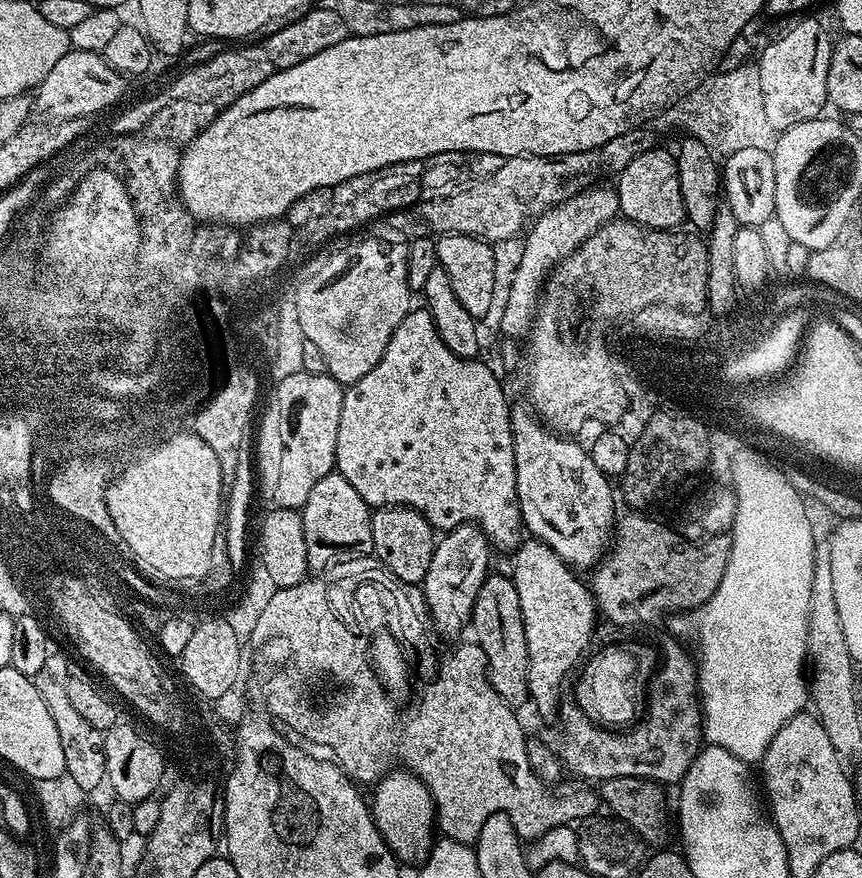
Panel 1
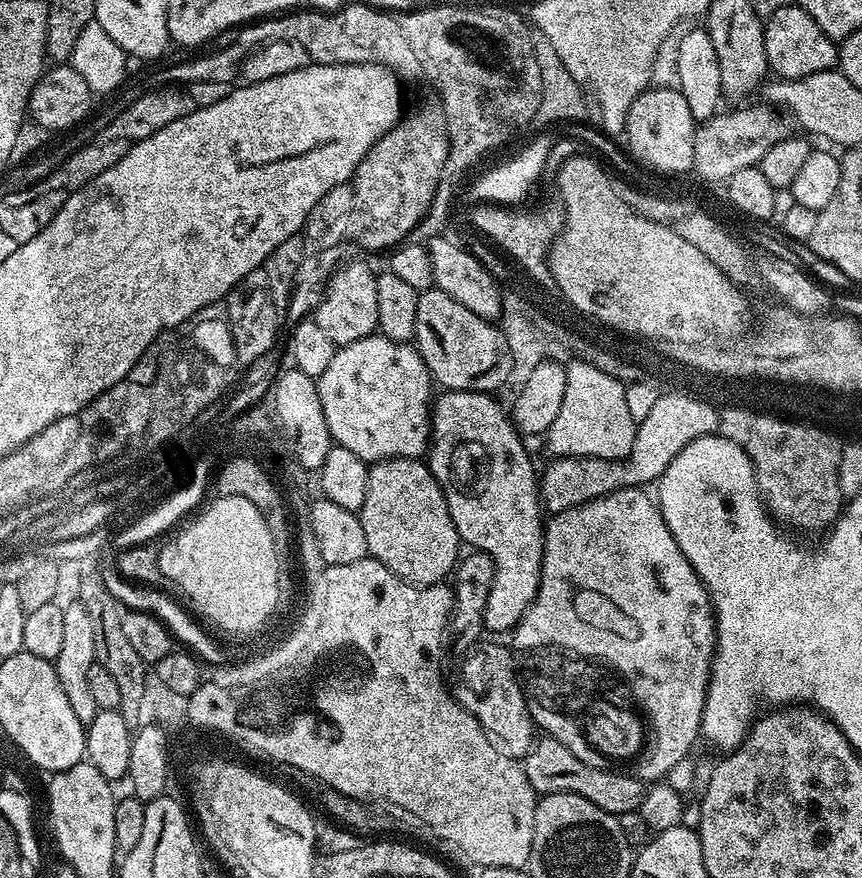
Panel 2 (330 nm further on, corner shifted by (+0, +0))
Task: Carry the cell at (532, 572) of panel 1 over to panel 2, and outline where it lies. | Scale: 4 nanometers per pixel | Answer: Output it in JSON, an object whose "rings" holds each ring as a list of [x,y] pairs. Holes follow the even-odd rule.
{"rings":[[[441,391],[435,397],[430,413],[430,443],[426,463],[446,498],[450,518],[461,541],[469,549],[484,552],[494,562],[494,582],[490,586],[490,598],[486,598],[484,628],[508,634],[516,627],[522,614],[526,614],[538,594],[546,520],[540,503],[538,468],[532,465],[524,449],[525,441],[521,433],[516,431],[511,415],[496,398],[486,392]]]}

